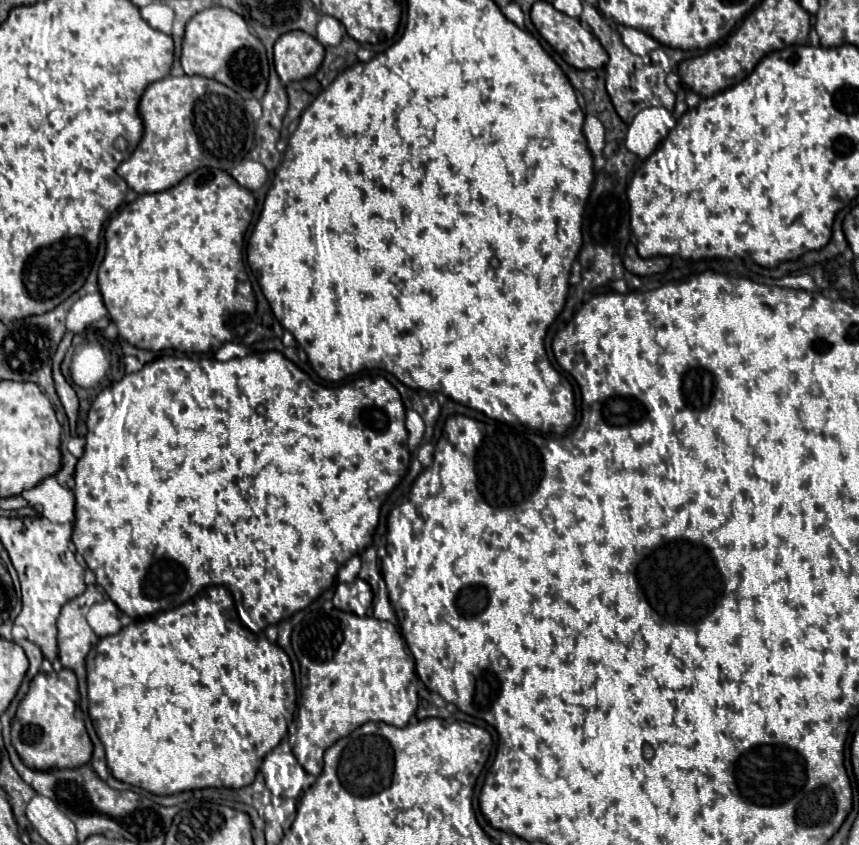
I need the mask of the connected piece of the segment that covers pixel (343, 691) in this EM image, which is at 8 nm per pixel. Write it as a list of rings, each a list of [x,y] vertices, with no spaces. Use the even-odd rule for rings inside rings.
[[[342,610],[310,612],[292,630],[292,648],[300,662],[300,698],[296,735],[290,736],[292,752],[300,760],[308,774],[318,776],[322,772],[322,754],[336,740],[348,736],[360,724],[386,722],[392,726],[406,726],[418,706],[418,678],[414,674],[414,660],[408,656],[404,642],[390,622],[376,620],[372,616],[356,616]]]

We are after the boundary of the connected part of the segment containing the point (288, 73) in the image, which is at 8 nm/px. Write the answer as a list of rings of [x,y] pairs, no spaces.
[[[286,32],[274,44],[274,66],[282,82],[302,80],[316,74],[322,60],[324,46],[306,32]]]

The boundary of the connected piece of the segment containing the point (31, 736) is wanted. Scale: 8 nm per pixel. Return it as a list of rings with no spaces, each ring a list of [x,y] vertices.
[[[72,670],[38,672],[12,720],[12,746],[32,770],[80,768],[92,758],[92,740],[78,712],[78,682]]]

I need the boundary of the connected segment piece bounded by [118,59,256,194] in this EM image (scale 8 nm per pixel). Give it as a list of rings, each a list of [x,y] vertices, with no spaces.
[[[180,59],[178,68],[173,61],[170,76],[150,84],[140,100],[140,116],[144,120],[144,136],[132,156],[118,166],[118,176],[122,176],[128,186],[138,194],[164,192],[176,186],[184,176],[192,174],[198,168],[216,168],[230,172],[236,164],[240,164],[250,150],[254,148],[254,118],[246,110],[244,98],[236,94],[232,88],[202,76],[185,76]]]

